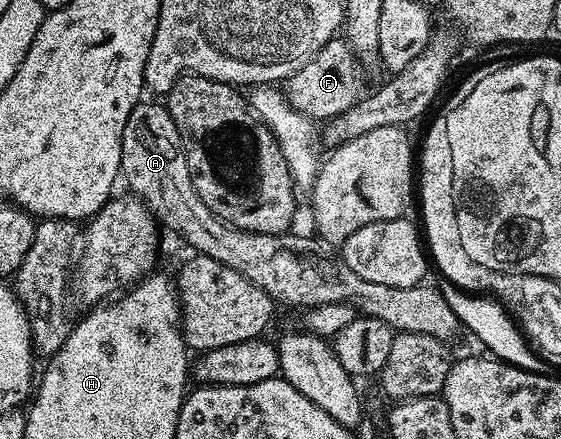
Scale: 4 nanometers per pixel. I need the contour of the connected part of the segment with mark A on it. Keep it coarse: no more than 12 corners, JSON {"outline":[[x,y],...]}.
{"outline":[[140,102],[122,181],[162,225],[276,303],[349,304],[452,341],[434,285],[361,280],[296,232],[251,234],[197,196],[166,105]]}

